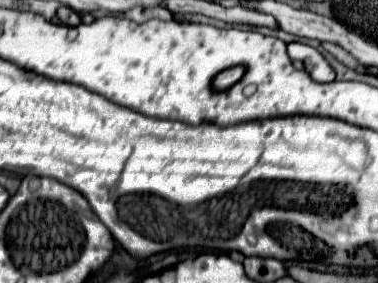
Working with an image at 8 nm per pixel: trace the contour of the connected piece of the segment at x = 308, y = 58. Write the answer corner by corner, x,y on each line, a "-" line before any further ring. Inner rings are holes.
288,43
288,55
292,61
302,61
314,81
318,81
318,83
336,81
334,69
328,65
328,61
314,47
304,45
304,43

